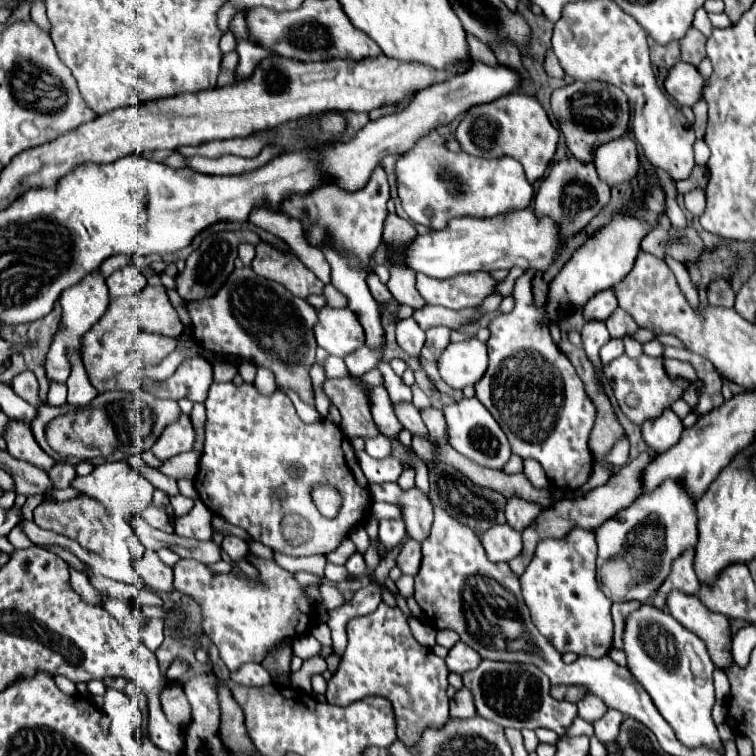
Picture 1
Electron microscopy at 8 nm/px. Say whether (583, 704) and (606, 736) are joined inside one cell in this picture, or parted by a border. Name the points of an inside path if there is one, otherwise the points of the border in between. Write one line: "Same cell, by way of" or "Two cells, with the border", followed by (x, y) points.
Two cells, with the border (593, 724), (596, 721), (598, 721), (598, 719), (601, 719), (608, 712), (609, 708)

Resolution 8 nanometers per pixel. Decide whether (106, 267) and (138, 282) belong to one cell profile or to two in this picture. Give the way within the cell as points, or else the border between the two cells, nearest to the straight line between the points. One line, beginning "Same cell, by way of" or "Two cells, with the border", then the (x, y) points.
Two cells, with the border (106, 278), (108, 278), (114, 271), (117, 271), (118, 269), (125, 267), (129, 262), (133, 260)

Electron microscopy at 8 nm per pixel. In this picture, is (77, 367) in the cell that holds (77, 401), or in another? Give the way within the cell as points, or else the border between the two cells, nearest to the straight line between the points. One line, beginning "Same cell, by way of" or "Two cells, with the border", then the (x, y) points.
Same cell, by way of (82, 384)

